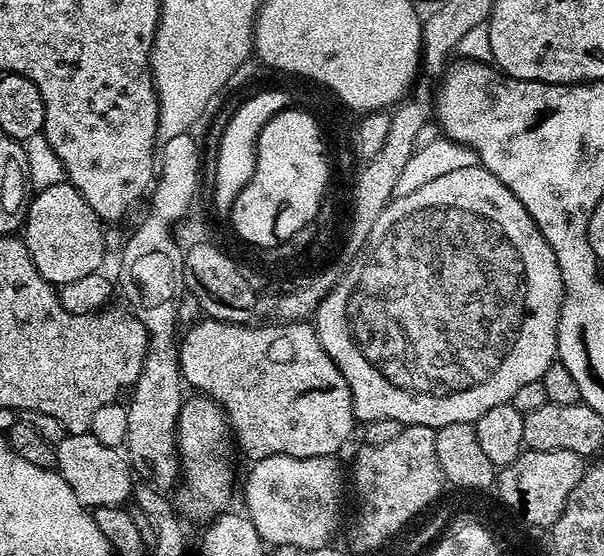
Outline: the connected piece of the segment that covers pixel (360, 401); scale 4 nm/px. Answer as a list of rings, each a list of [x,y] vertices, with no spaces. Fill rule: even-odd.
[[[476,164],[442,175],[405,198],[394,198],[373,223],[363,249],[357,253],[354,262],[337,284],[324,292],[323,301],[313,314],[313,324],[321,339],[321,347],[325,347],[329,359],[337,363],[341,375],[345,375],[345,383],[349,383],[356,422],[397,419],[397,423],[405,427],[424,425],[437,430],[449,423],[474,423],[481,415],[485,415],[485,411],[510,403],[523,384],[542,381],[545,371],[549,371],[559,352],[557,331],[560,304],[559,269],[555,265],[553,247],[545,243],[537,223],[529,211],[525,211],[517,195],[513,195],[513,191],[509,191],[509,187],[505,187],[505,183],[501,183],[501,179],[494,177],[488,169]]]

